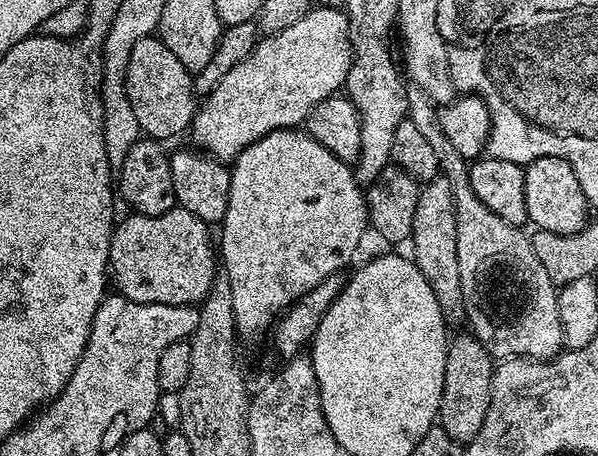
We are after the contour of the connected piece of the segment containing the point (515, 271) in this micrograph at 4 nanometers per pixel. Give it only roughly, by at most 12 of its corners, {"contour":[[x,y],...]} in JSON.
{"contour":[[417,86],[408,120],[455,195],[468,328],[494,359],[563,349],[559,289]]}

